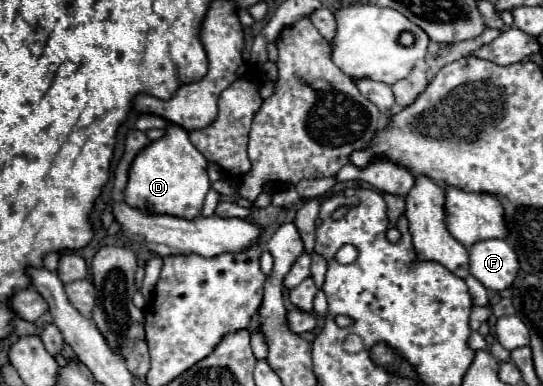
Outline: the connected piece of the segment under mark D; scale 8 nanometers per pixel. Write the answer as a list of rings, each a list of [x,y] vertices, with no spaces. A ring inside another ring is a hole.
[[[168,124],[166,136],[146,146],[134,158],[124,190],[124,202],[150,214],[168,214],[184,220],[194,220],[202,210],[208,190],[208,160],[190,144],[188,132],[184,128]]]

